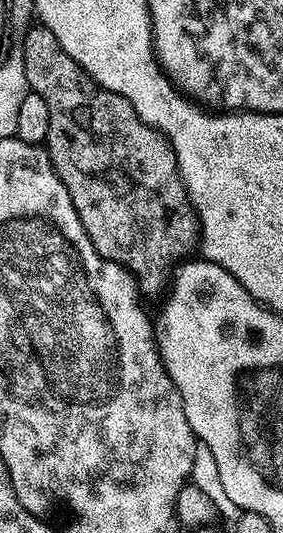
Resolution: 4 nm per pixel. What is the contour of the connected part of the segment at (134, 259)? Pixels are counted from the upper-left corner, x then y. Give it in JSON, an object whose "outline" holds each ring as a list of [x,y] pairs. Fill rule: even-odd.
{"outline":[[[32,26],[23,35],[21,43],[25,78],[31,91],[41,94],[49,105],[49,134],[45,147],[51,165],[65,190],[69,190],[77,218],[81,218],[81,226],[85,226],[85,234],[89,234],[89,242],[93,242],[101,258],[127,269],[135,277],[144,297],[157,295],[163,287],[168,287],[177,266],[201,244],[199,215],[195,213],[187,187],[183,185],[171,143],[156,128],[146,124],[131,103],[121,98],[121,94],[99,87],[80,64],[73,62],[73,58],[61,50],[61,42],[53,38],[49,29]]]}

